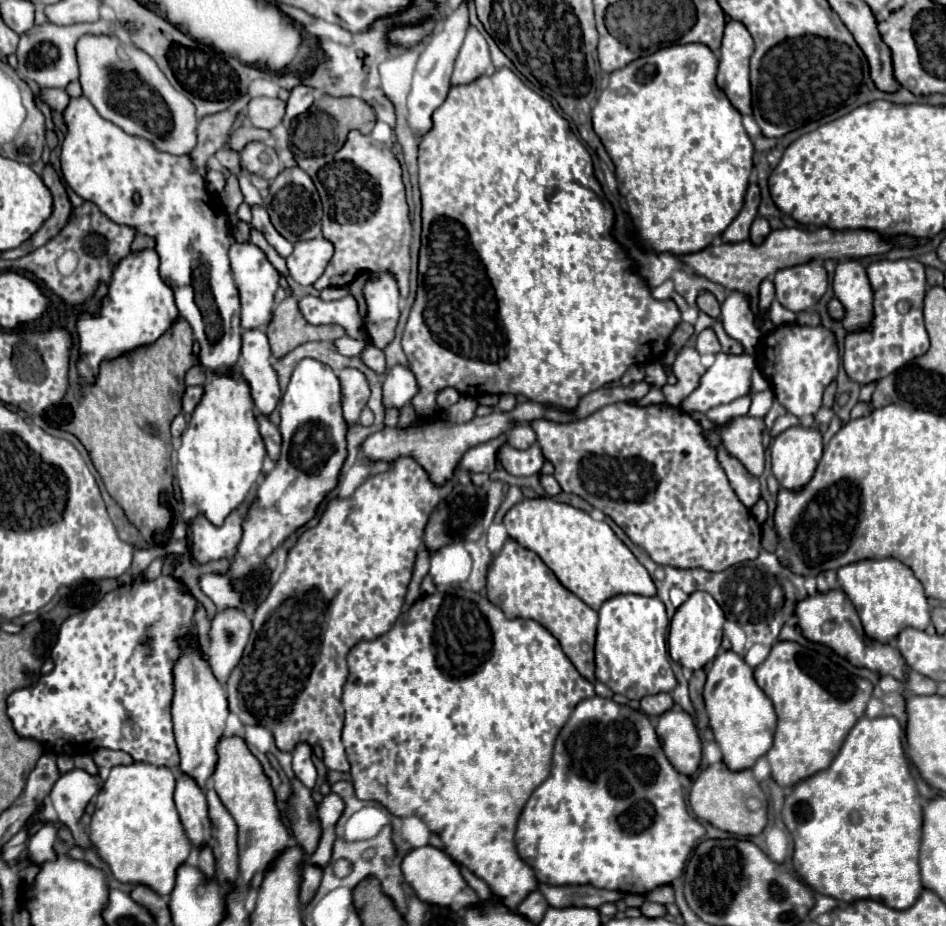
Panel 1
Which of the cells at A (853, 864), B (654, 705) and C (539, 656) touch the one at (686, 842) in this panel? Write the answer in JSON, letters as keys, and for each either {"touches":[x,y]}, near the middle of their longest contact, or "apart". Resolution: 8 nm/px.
{"A":"apart","B":{"touches":[645,714]},"C":{"touches":[536,787]}}

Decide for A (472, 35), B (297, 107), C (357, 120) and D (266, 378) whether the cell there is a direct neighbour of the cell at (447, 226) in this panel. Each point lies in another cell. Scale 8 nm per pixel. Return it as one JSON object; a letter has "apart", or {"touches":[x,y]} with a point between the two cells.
{"A":{"touches":[467,83]},"B":"apart","C":"apart","D":"apart"}

